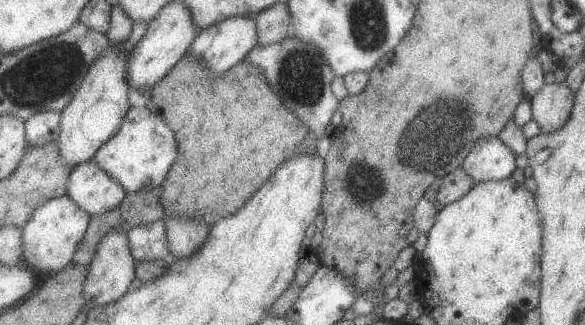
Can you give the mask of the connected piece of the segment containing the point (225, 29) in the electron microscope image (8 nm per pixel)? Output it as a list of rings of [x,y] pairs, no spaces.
[[[233,17],[220,25],[204,29],[203,33],[191,47],[189,54],[201,59],[214,75],[227,74],[232,68],[240,65],[259,46],[257,20],[254,17]]]

